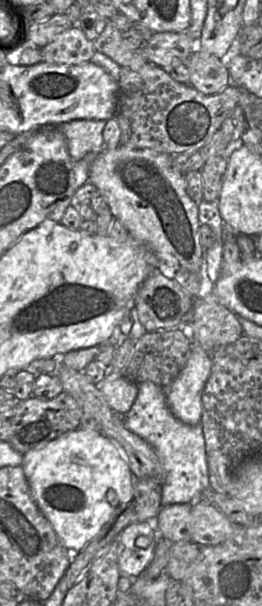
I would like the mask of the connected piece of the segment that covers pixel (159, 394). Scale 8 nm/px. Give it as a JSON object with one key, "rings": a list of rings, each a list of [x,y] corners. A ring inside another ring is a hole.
{"rings":[[[150,381],[138,384],[137,397],[127,413],[126,427],[155,449],[163,467],[162,505],[193,503],[210,489],[205,439],[201,424],[188,425],[178,420],[167,404],[164,388]]]}

